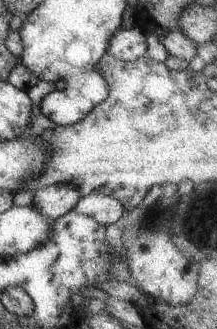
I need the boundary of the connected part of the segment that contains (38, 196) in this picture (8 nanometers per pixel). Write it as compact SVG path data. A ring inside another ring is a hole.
M50 185L34 192L32 206L48 220L55 221L72 211L81 194L72 185Z

